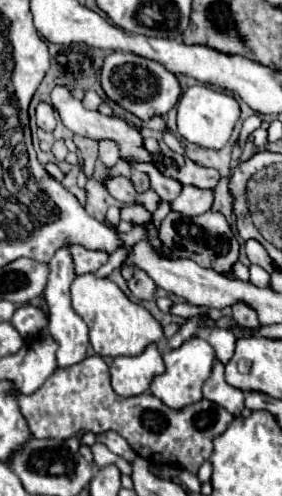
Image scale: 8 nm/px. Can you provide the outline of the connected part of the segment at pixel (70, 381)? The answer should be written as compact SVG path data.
M99 355L83 359L83 363L77 363L75 367L67 367L67 371L57 369L33 395L17 391L17 403L31 435L39 439L51 437L65 441L81 431L117 431L129 441L133 451L149 463L173 465L191 473L197 473L201 463L207 461L207 455L211 455L211 439L221 435L223 427L233 419L229 411L207 399L175 411L151 393L121 397L113 391L109 365Z

